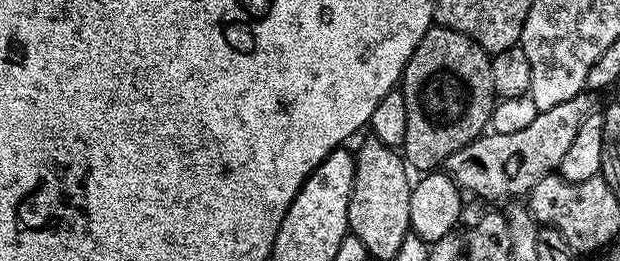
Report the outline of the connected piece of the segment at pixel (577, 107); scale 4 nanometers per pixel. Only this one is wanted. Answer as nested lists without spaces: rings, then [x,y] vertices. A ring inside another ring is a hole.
[[[583,91],[574,98],[566,98],[566,102],[560,103],[559,106],[550,106],[550,110],[538,112],[534,122],[530,123],[530,126],[523,127],[522,130],[510,134],[492,130],[487,134],[477,136],[465,148],[450,154],[450,158],[446,162],[448,175],[455,180],[457,186],[465,193],[473,192],[474,195],[481,196],[484,200],[500,200],[503,196],[512,196],[508,198],[527,197],[533,186],[543,176],[553,175],[559,169],[566,150],[570,150],[574,138],[578,138],[578,130],[582,126],[582,122],[586,122],[586,118],[597,107],[596,100],[592,96],[595,95]]]

